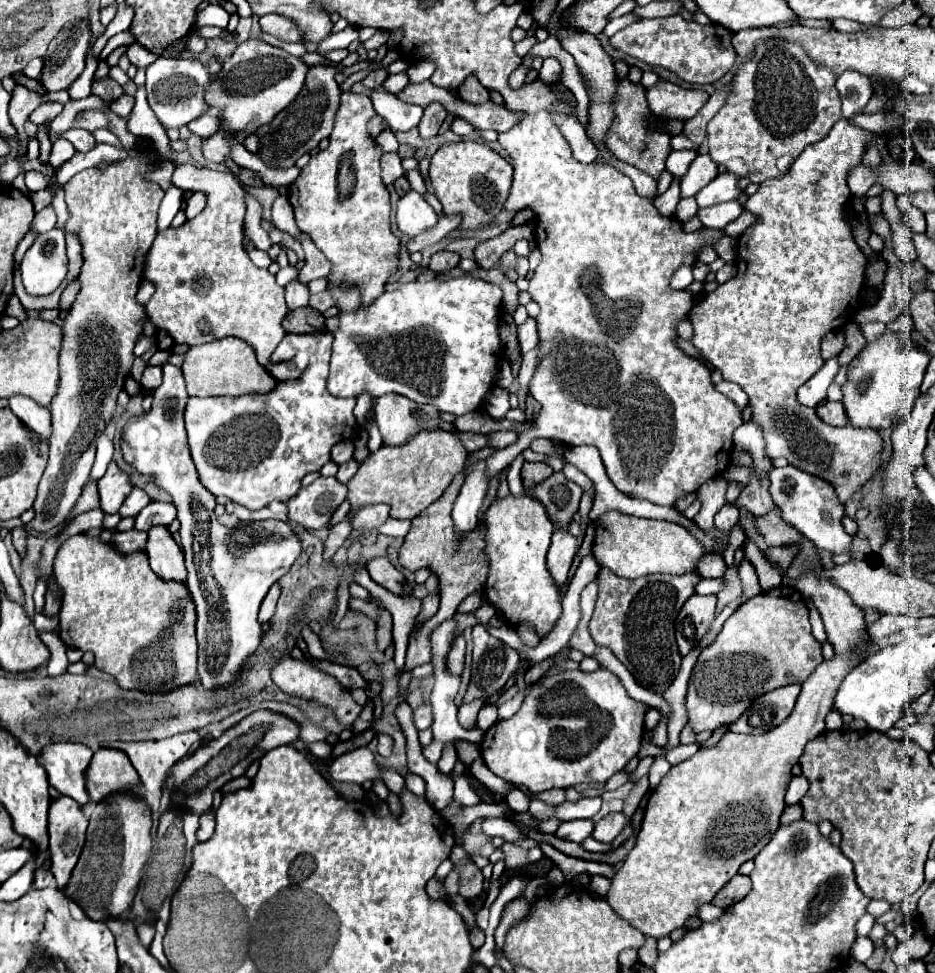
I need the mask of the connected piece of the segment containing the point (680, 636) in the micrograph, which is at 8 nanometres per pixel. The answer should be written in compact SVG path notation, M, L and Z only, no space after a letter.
M693 595L679 611L675 619L675 637L679 653L687 655L699 639L709 631L711 621L715 619L715 595Z

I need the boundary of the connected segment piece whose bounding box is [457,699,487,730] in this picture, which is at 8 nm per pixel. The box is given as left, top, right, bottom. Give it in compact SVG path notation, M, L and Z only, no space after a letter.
M476 699L459 707L457 718L463 728L470 730L476 726L477 714L486 701L487 699Z

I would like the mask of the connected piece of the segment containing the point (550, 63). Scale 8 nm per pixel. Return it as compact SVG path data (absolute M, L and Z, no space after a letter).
M545 59L539 71L539 79L547 83L557 83L561 79L561 65L557 59Z

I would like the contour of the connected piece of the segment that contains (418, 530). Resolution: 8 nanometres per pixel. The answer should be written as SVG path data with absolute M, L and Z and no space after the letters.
M459 473L459 477L455 477L455 481L447 487L447 493L443 493L443 497L439 497L439 501L435 501L435 505L429 505L423 513L419 513L419 517L413 519L411 531L405 535L405 543L399 549L399 563L403 567L407 567L411 571L417 571L421 567L429 567L433 573L437 573L439 595L441 595L441 607L435 613L435 617L426 621L419 631L409 635L409 649L407 649L407 659L405 659L407 671L412 671L423 663L429 663L429 659L431 659L431 653L429 653L431 629L435 629L435 625L439 625L441 621L451 617L451 613L457 611L457 605L467 595L479 591L487 579L487 557L483 553L485 527L477 527L471 533L471 539L467 539L459 545L455 543L455 527L451 521L451 509L453 509L455 497L459 493L459 485L463 485L463 473Z

